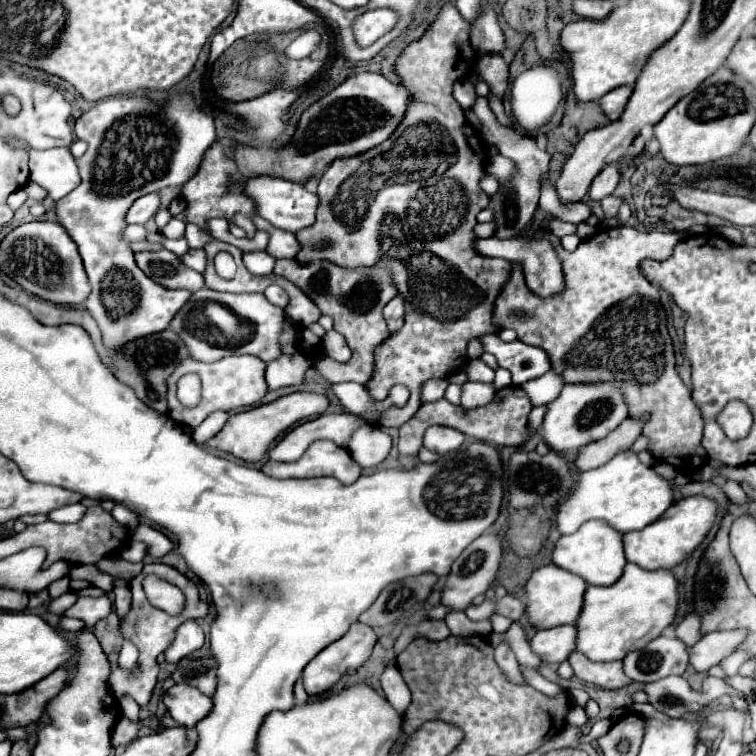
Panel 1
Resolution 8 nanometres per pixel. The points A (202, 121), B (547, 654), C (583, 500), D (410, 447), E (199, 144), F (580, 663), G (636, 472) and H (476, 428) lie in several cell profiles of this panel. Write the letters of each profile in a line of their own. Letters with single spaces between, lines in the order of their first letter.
A E
B
C G
D H
F

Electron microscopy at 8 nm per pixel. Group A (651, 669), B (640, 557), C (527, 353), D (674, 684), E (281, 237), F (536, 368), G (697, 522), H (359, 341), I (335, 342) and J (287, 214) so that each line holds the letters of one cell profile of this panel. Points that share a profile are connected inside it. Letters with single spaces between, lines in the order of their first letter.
A
B G
C F
D
E
H
I
J

